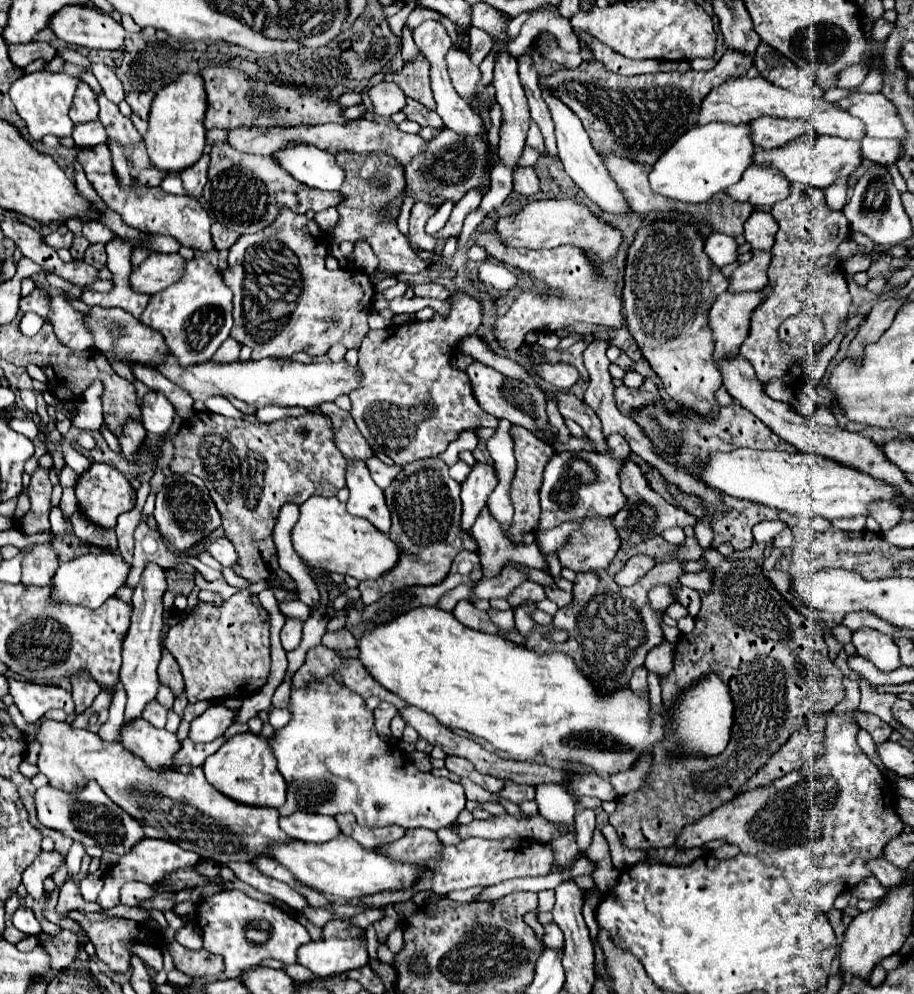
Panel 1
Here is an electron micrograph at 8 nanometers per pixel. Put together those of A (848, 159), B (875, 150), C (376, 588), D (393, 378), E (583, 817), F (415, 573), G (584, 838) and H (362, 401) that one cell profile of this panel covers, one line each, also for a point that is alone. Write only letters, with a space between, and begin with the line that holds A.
A
B
C F
D H
E G

